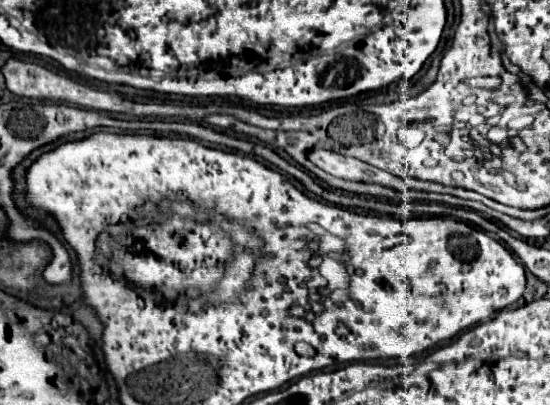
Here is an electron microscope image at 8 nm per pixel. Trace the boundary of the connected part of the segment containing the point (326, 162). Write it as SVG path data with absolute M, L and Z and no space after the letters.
M314 150L308 154L308 160L318 166L320 170L342 178L342 180L352 180L352 182L366 182L366 184L380 184L386 188L394 188L398 192L406 192L406 190L424 190L424 192L444 192L444 194L452 194L456 198L466 198L466 200L478 200L486 204L492 210L502 208L502 204L484 198L482 194L470 192L470 190L458 190L458 188L446 188L446 186L438 186L438 184L428 184L422 180L402 180L398 176L392 176L384 170L378 170L376 166L368 166L366 162L360 162L356 158L348 158L330 150Z

